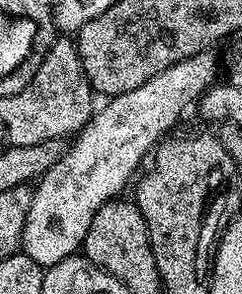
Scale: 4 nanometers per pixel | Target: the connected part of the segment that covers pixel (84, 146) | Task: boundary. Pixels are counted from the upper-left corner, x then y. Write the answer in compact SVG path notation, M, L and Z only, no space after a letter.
M207 49L186 60L178 60L178 64L170 64L170 68L162 68L158 76L146 80L146 84L138 84L138 88L133 88L131 92L109 97L105 101L108 103L95 111L89 122L75 135L73 144L71 141L65 149L63 157L47 170L33 189L21 242L21 251L24 254L35 257L40 266L47 268L77 253L83 247L90 220L94 220L94 212L123 195L120 193L127 188L128 181L129 186L133 181L132 173L141 169L140 161L153 153L157 143L169 133L167 130L183 116L184 109L187 106L195 107L204 91L217 81L216 58L212 53L211 49Z

